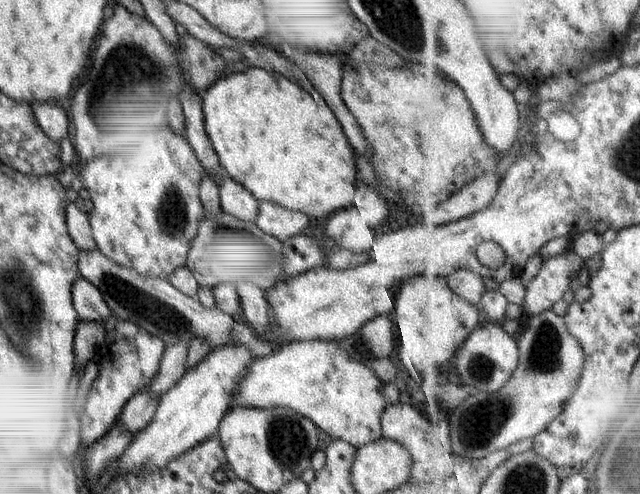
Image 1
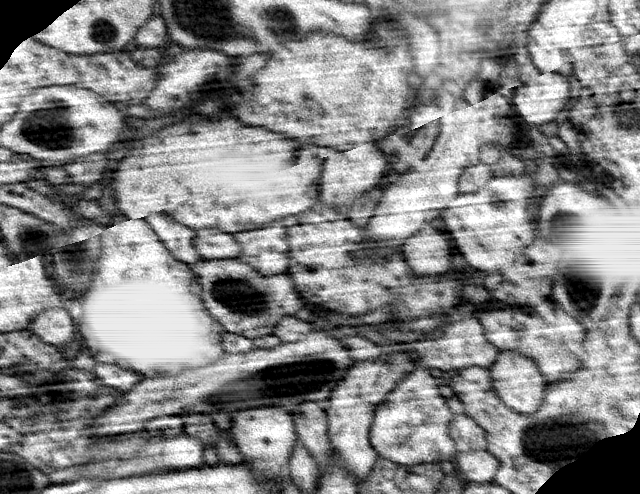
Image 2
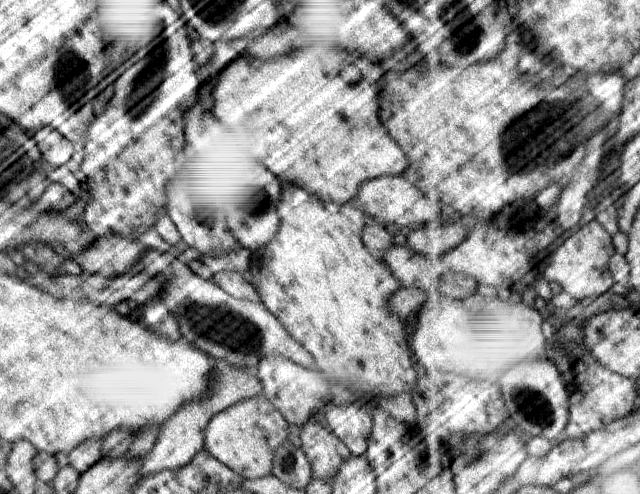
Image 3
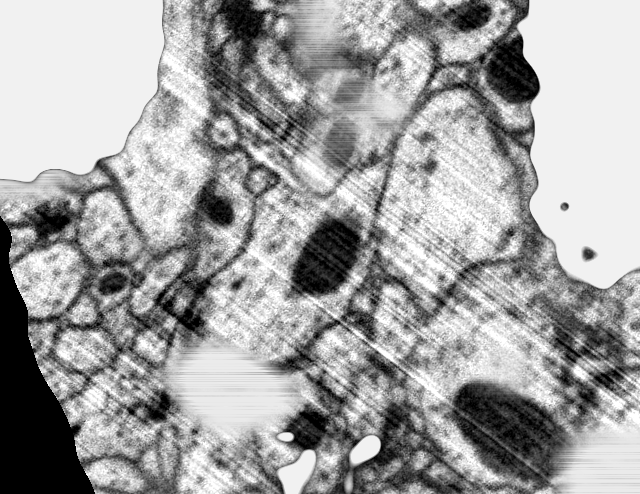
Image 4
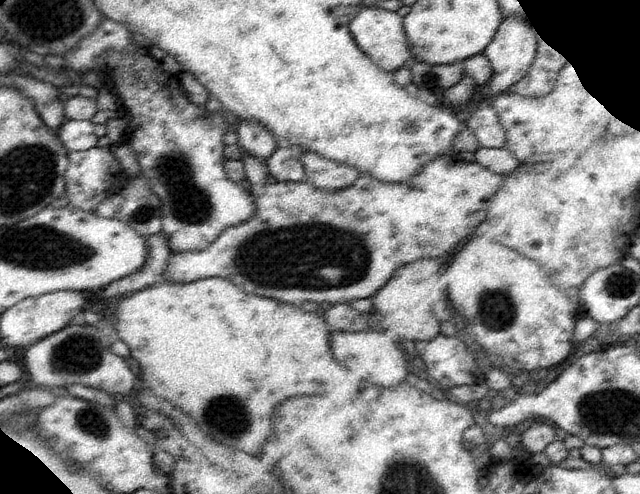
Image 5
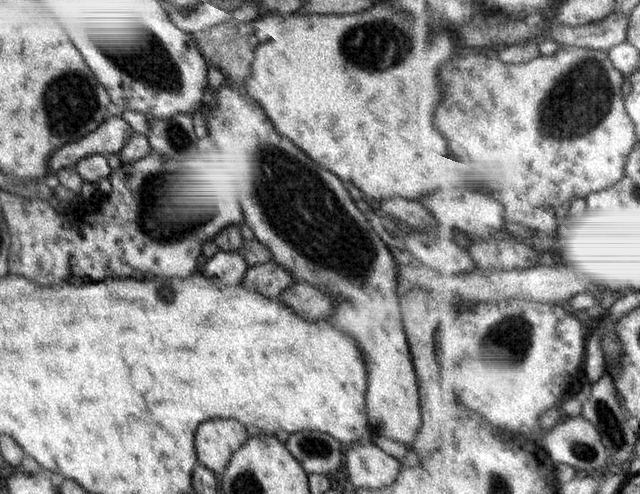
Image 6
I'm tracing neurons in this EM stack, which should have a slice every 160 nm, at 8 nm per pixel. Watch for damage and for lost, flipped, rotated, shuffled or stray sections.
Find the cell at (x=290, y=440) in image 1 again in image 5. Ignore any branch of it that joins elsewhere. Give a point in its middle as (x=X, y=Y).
(x=380, y=33)

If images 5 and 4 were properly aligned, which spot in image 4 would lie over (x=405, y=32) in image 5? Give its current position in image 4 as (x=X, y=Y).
(x=89, y=234)

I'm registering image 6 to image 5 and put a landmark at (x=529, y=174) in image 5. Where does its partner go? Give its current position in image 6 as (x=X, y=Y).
(x=431, y=453)

